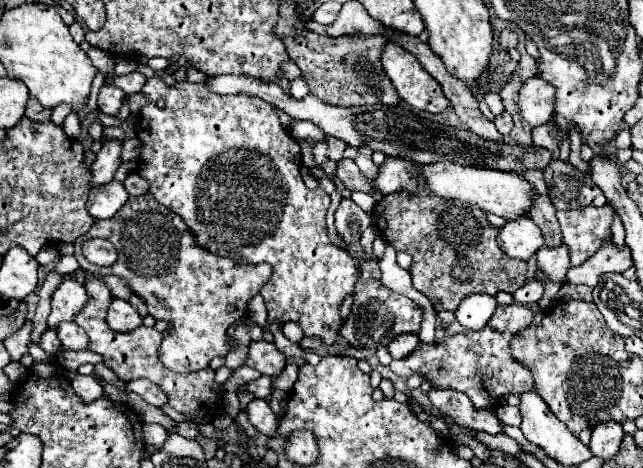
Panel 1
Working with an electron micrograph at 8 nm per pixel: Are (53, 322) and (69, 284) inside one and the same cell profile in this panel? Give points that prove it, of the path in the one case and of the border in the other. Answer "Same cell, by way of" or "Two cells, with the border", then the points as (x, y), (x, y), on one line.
Same cell, by way of (69, 309)

